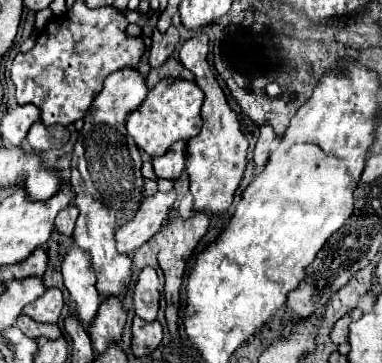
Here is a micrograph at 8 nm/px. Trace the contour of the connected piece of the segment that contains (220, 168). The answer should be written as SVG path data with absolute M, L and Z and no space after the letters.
M200 33L188 39L180 47L178 57L180 57L180 63L196 75L196 83L204 91L204 103L202 103L204 125L200 133L192 137L192 141L188 141L188 165L186 165L186 173L190 175L190 193L194 195L194 213L200 213L206 209L210 213L222 213L232 205L234 193L244 177L244 169L248 165L248 159L246 159L248 141L240 131L238 115L226 103L226 95L206 61L208 57L206 33Z

